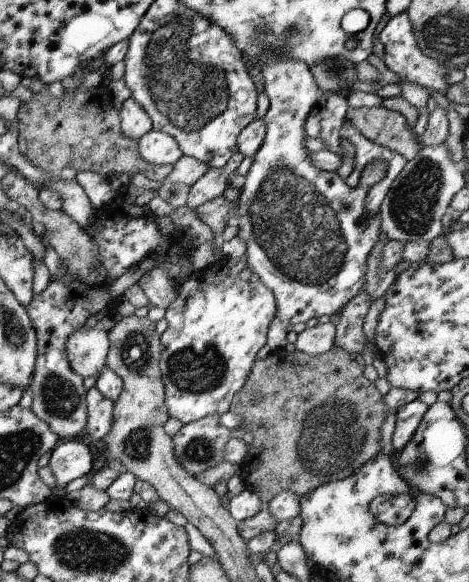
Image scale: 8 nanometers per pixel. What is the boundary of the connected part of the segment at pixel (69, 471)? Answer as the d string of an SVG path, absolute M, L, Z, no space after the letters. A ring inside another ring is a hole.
M81 438L62 440L50 451L48 466L55 477L54 497L64 496L63 487L77 477L89 473L92 465L91 451L87 442Z

